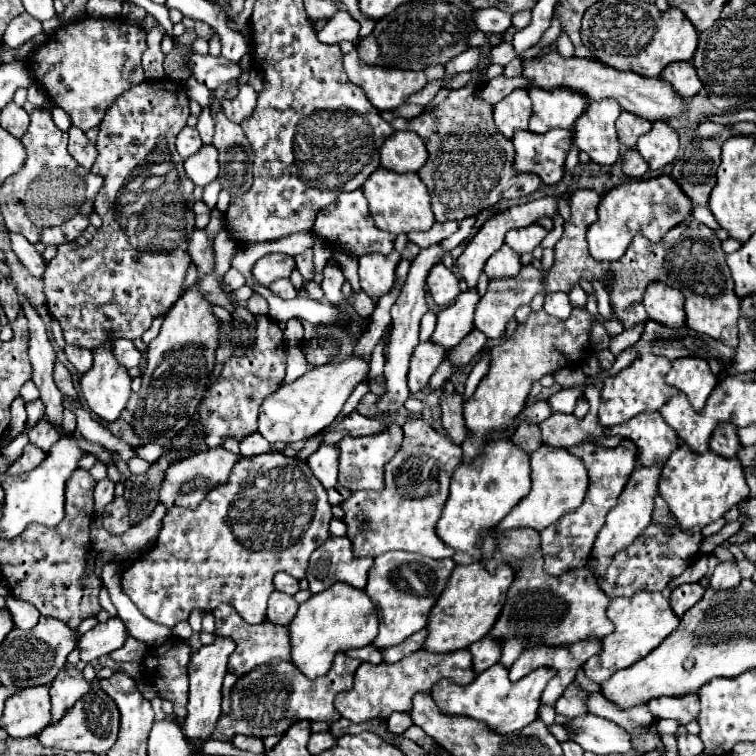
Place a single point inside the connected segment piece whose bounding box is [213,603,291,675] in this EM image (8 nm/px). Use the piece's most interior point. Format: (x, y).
(256, 644)

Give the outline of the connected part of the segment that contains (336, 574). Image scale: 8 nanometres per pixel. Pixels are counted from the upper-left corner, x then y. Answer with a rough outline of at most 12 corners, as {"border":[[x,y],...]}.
{"border":[[329,537],[309,561],[309,591],[333,583],[363,589],[373,557]]}

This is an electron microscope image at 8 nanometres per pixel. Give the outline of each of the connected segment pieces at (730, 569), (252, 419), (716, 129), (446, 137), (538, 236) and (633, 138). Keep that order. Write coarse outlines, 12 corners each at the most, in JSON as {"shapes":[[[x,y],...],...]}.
{"shapes":[[[735,561],[719,563],[709,579],[713,589],[733,589],[741,581]],[[279,325],[225,361],[199,407],[207,447],[257,433],[263,399],[285,379]],[[705,121],[697,132],[700,137],[710,137],[729,130],[729,125]],[[487,33],[471,81],[409,119],[429,159],[417,175],[439,223],[535,193],[513,167],[493,105],[477,99]],[[539,223],[509,231],[505,243],[531,253],[549,231]],[[623,111],[617,119],[619,141],[635,147],[651,129],[647,119]]]}

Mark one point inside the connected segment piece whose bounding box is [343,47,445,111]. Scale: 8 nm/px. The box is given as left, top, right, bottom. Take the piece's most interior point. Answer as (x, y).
(386, 88)

